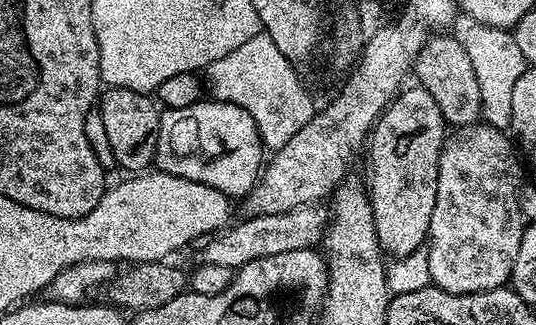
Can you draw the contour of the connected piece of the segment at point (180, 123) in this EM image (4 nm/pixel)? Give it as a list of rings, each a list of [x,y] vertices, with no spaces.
[[[201,99],[194,102],[192,106],[181,109],[165,108],[161,112],[156,160],[154,162],[155,168],[161,173],[169,173],[175,177],[190,179],[194,183],[202,183],[206,187],[214,187],[218,192],[226,193],[229,198],[236,199],[240,189],[248,191],[256,184],[265,161],[266,146],[264,139],[260,136],[250,111],[246,111],[234,103],[215,99]]]

